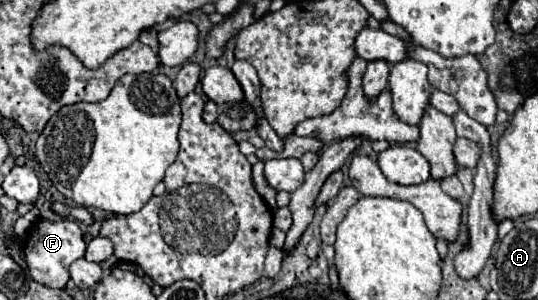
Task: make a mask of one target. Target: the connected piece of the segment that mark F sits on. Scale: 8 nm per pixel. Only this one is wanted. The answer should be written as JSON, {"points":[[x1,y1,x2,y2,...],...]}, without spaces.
{"points":[[40,219,40,223,34,225,32,231,28,233,24,259,26,259,28,275,32,281,68,281,70,279,70,275,68,275,70,263,84,257,84,253,86,253,86,243,82,237,82,229,76,221]]}

